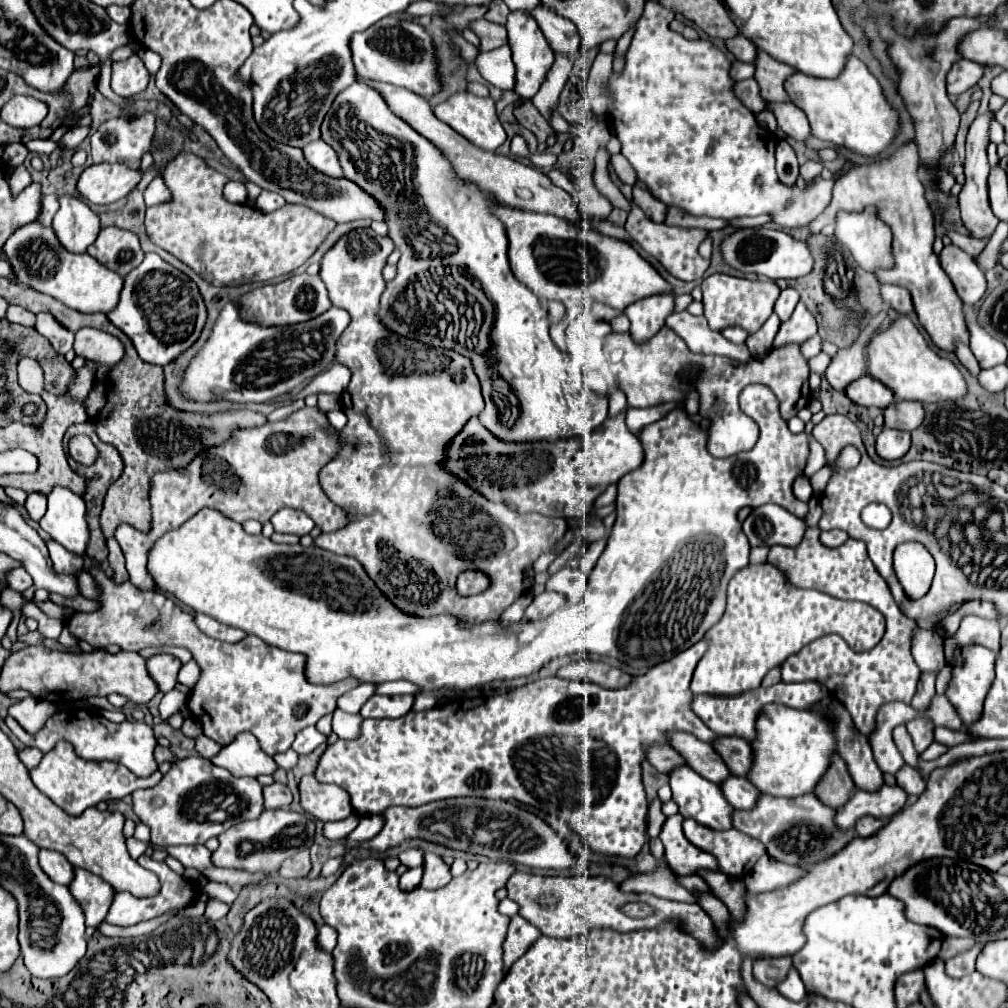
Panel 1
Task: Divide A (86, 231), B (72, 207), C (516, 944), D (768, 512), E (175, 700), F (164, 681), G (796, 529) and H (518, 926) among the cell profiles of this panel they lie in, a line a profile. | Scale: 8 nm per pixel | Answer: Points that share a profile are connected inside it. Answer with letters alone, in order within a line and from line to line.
A B
C H
D G
E
F

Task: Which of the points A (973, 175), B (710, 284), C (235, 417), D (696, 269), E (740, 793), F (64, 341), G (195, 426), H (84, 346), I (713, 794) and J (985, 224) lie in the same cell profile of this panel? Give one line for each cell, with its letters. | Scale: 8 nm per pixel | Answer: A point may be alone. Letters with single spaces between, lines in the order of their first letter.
A J
B
C G
D
E
F
H
I

